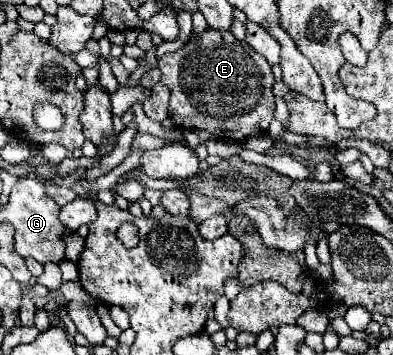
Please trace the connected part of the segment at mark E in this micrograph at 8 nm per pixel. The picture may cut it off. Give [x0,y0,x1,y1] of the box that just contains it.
[158,29,274,141]

